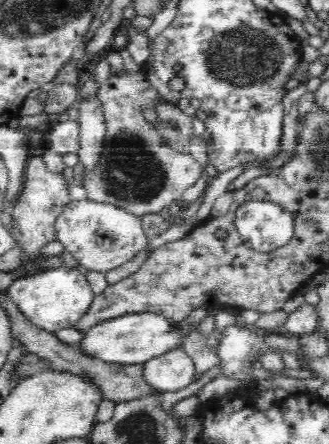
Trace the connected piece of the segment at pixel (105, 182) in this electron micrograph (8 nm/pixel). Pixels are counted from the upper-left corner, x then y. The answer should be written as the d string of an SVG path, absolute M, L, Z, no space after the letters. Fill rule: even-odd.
M139 65L139 69L134 73L129 71L117 71L100 82L98 88L98 98L102 103L102 110L105 118L105 135L101 141L101 151L97 157L97 163L93 167L84 167L82 187L85 189L87 199L94 202L105 203L119 209L127 211L138 217L147 214L159 214L162 210L173 203L179 197L182 197L184 191L193 185L199 175L201 175L201 166L191 153L179 153L170 146L164 134L158 131L158 128L145 119L145 111L153 109L161 104L177 108L177 101L172 103L165 99L159 90L149 81L148 73L145 71L145 65Z

